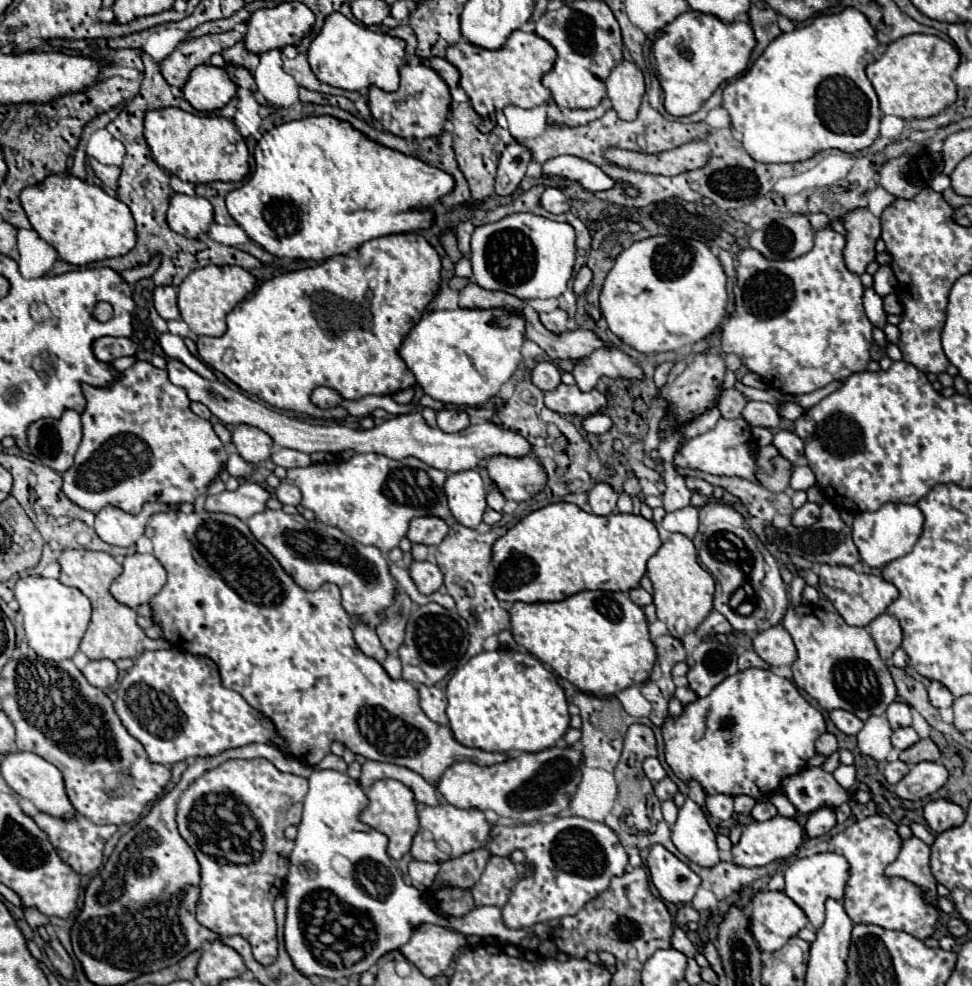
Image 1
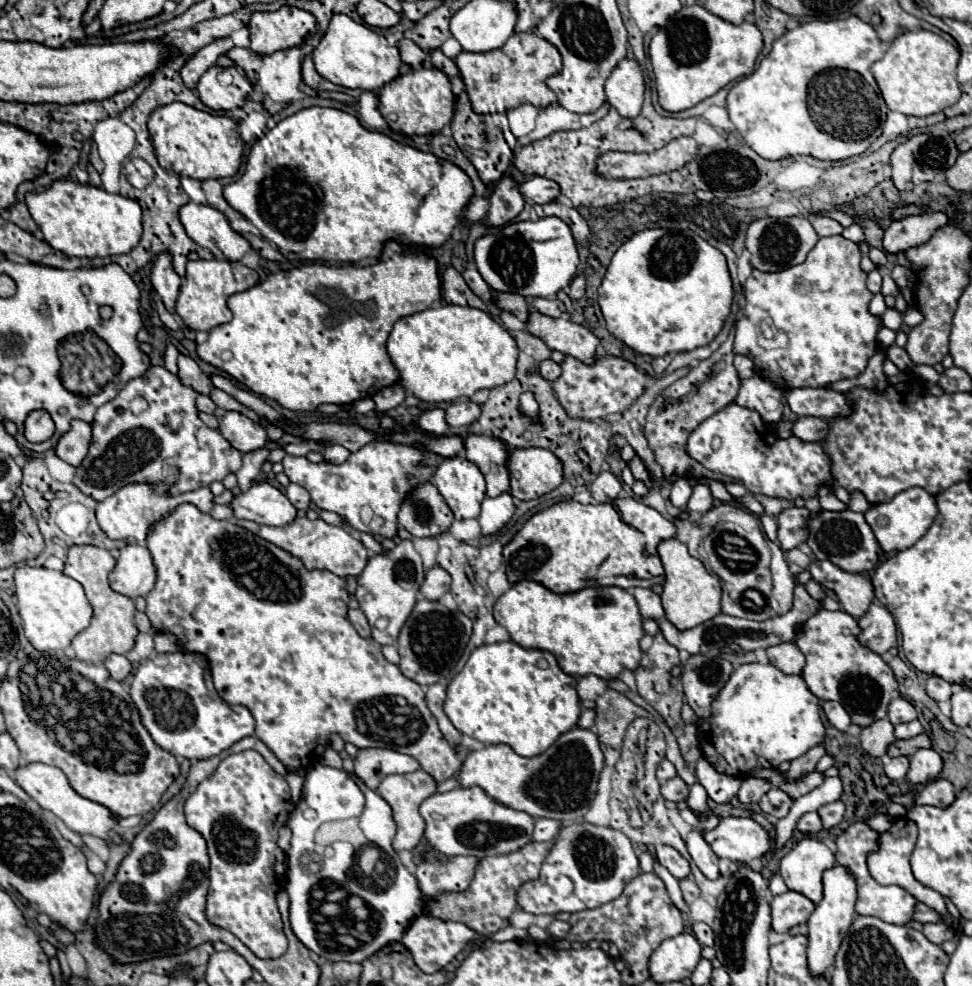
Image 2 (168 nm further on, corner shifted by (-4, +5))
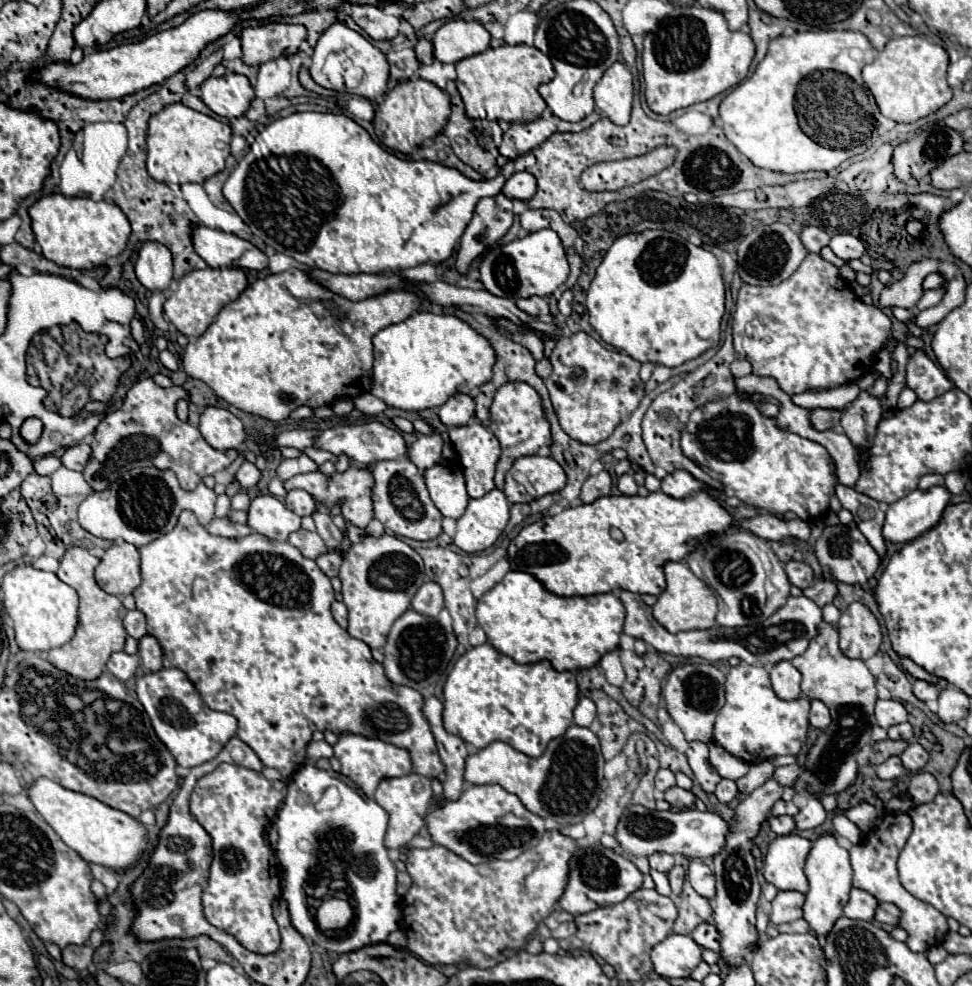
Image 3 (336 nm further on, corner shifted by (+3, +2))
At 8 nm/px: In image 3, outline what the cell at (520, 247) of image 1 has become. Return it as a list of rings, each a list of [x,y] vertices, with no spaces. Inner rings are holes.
[[[541,229],[529,233],[523,239],[515,239],[507,245],[497,245],[491,251],[487,251],[479,263],[479,273],[481,283],[489,293],[515,301],[521,297],[553,295],[557,287],[565,283],[569,275],[569,263],[559,235],[551,229]]]

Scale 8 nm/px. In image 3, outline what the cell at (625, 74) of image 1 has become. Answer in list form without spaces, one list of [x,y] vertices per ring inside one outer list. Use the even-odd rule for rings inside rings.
[[[613,63],[595,85],[595,105],[615,123],[627,125],[633,103],[633,75],[623,63]]]

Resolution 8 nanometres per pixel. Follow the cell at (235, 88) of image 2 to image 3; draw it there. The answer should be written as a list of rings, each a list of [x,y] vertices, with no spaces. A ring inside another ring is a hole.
[[[225,73],[223,77],[209,77],[207,81],[201,83],[201,101],[221,117],[241,117],[241,115],[245,115],[253,97],[255,97],[255,93],[253,93],[251,83],[245,75]]]

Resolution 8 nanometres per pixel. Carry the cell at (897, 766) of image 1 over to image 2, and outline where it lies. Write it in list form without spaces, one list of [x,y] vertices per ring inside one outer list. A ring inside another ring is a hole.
[[[882,756],[882,764],[884,764],[884,772],[890,780],[904,780],[906,778],[906,772],[908,772],[908,764],[910,760],[906,756],[898,756],[898,758],[888,758],[888,756]]]

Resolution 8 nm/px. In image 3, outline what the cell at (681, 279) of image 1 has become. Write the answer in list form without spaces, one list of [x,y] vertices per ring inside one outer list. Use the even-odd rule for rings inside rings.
[[[669,231],[615,239],[587,291],[589,323],[599,337],[639,363],[683,365],[719,343],[725,285],[713,253]]]

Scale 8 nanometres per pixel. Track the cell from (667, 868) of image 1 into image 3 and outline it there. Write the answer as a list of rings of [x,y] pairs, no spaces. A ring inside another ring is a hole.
[[[653,853],[649,857],[649,863],[651,863],[651,869],[657,869],[661,873],[669,873],[675,867],[675,857],[667,855],[667,853]]]

